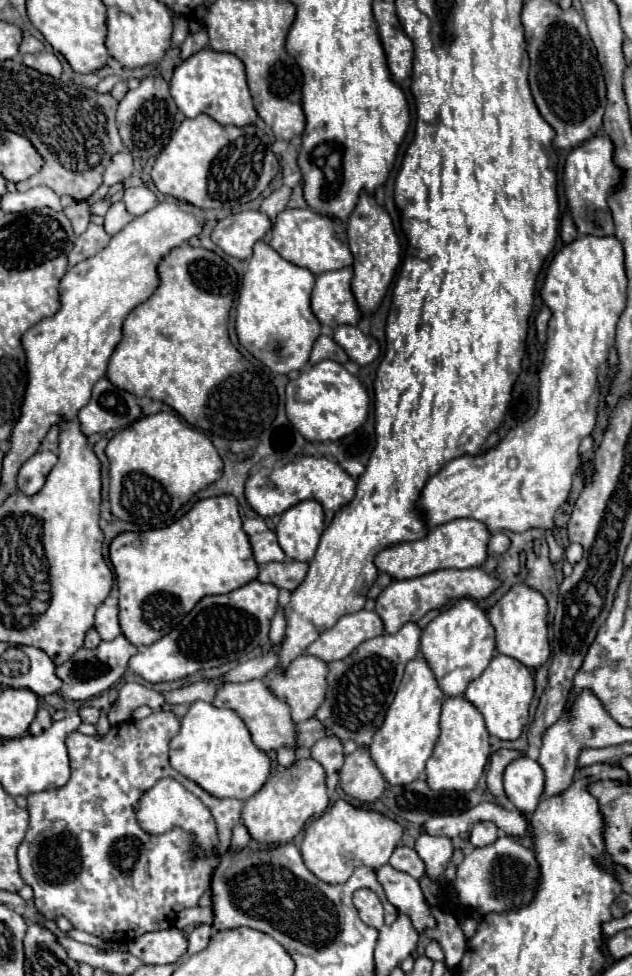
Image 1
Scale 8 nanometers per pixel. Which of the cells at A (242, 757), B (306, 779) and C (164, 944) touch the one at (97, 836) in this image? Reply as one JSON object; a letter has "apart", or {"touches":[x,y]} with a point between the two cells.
{"A":{"touches":[192,779]},"B":{"touches":[241,811]},"C":{"touches":[149,932]}}

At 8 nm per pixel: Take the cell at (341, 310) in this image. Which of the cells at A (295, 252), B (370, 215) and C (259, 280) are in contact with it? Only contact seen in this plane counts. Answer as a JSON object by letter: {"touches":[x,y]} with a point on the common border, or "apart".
{"A":{"touches":[334,269]},"B":{"touches":[353,292]},"C":{"touches":[310,303]}}

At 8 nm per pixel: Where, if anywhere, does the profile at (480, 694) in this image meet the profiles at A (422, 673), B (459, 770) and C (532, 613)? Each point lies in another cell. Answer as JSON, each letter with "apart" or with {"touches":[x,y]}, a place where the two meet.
{"A":"apart","B":{"touches":[479,713]},"C":{"touches":[516,659]}}

